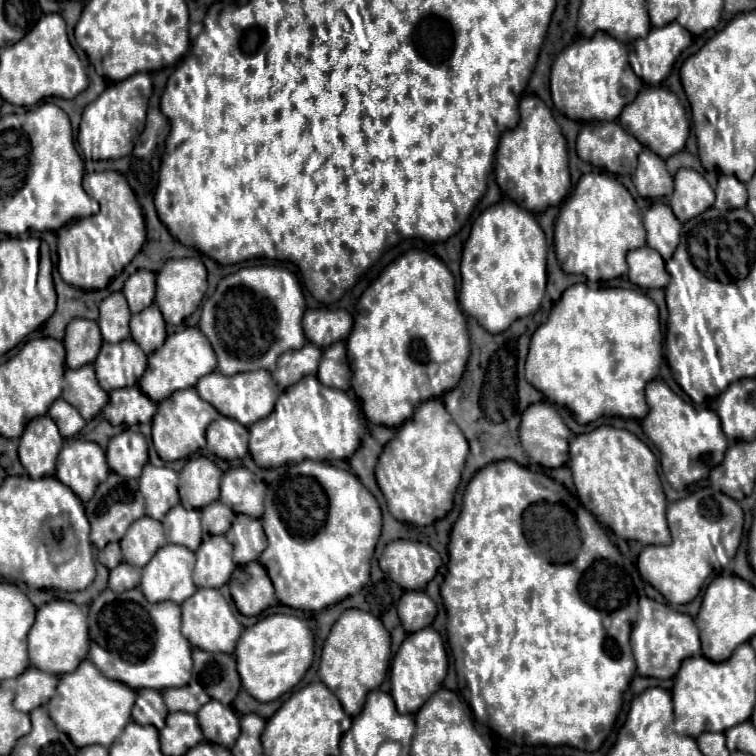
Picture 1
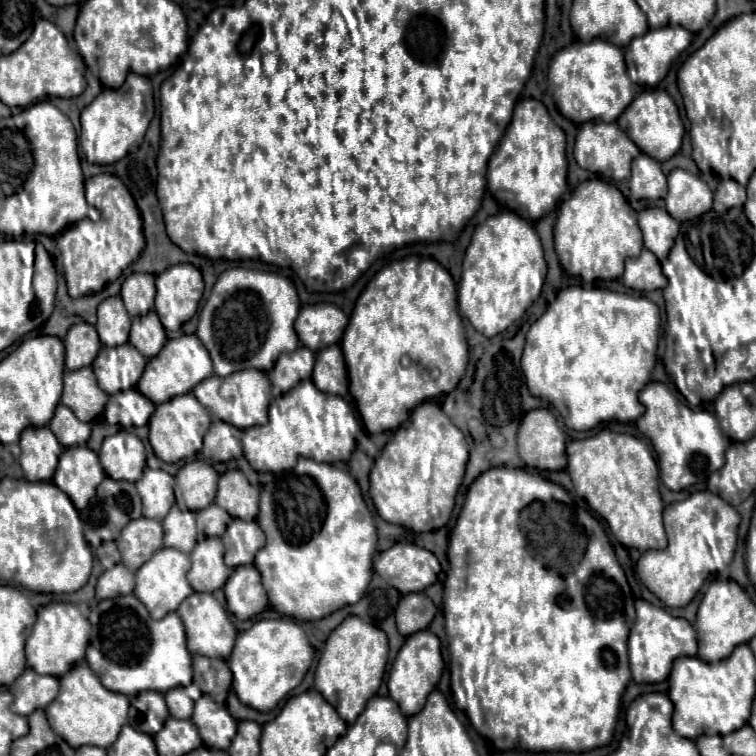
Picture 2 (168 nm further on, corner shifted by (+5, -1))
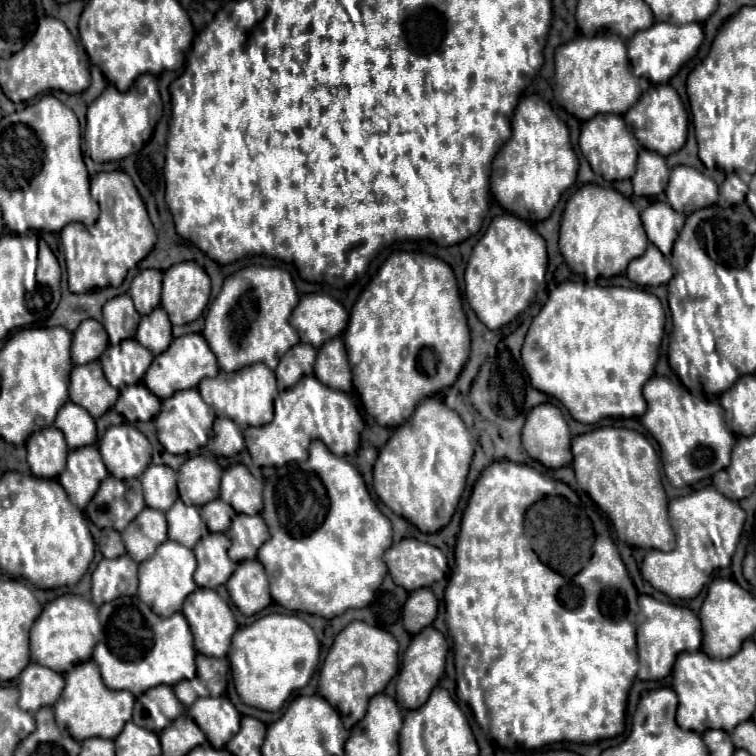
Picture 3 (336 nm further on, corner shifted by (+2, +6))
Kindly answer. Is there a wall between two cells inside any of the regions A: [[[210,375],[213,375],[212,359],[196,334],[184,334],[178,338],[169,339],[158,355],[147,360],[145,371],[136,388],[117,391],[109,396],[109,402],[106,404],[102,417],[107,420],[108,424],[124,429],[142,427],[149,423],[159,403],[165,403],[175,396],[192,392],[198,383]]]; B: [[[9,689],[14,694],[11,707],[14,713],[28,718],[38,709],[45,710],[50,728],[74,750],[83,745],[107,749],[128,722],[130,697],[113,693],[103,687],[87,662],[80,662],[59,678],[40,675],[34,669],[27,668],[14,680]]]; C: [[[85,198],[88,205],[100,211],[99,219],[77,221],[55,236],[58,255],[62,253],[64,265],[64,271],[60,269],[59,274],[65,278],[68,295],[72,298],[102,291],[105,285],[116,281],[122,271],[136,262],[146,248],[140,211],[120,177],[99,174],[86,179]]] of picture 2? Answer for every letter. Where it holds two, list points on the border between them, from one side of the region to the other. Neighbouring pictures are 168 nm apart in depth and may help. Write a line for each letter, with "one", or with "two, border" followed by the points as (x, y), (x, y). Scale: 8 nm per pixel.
A: two, border (136, 388), (147, 397), (157, 405)
B: two, border (59, 678), (58, 693), (45, 710)
C: one

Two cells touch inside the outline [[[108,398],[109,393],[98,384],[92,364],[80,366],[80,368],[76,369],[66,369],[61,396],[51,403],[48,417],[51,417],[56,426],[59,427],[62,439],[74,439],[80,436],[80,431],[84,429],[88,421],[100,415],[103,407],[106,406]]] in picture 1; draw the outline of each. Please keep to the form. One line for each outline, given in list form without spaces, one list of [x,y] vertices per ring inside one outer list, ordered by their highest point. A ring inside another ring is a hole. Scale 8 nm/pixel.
[[[92,364],[76,369],[66,369],[60,398],[82,414],[86,422],[100,415],[109,398],[109,393],[99,386]]]
[[[60,397],[51,403],[48,417],[51,417],[52,421],[59,427],[59,432],[64,440],[79,437],[80,431],[84,429],[87,423],[76,408]]]

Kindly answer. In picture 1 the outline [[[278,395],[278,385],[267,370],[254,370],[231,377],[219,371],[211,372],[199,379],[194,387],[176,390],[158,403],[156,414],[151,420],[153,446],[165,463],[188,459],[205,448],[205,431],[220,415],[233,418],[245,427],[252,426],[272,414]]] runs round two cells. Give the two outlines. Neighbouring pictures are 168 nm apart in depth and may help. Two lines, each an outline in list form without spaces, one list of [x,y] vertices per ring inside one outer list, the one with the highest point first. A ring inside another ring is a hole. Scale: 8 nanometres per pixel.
[[[254,370],[252,372],[240,373],[227,377],[219,371],[211,372],[197,381],[197,393],[203,400],[210,402],[220,415],[233,418],[245,427],[252,426],[255,422],[267,418],[275,409],[278,399],[278,385],[267,370]]]
[[[191,387],[176,390],[170,397],[158,403],[158,409],[151,420],[151,438],[153,446],[165,463],[181,458],[190,458],[205,448],[206,429],[216,418],[220,418],[219,411],[199,396],[196,388]]]

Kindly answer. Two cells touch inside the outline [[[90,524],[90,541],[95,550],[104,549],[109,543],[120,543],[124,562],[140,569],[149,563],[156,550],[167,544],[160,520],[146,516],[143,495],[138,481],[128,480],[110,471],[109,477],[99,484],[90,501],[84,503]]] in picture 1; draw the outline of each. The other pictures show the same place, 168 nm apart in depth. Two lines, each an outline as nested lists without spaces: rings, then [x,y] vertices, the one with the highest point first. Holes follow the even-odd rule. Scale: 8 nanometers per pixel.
[[[112,471],[109,477],[99,484],[90,501],[84,503],[84,509],[90,524],[90,541],[95,550],[104,549],[109,543],[120,543],[132,522],[146,515],[138,481],[125,479]]]
[[[144,515],[132,522],[120,540],[124,562],[140,569],[149,563],[156,550],[167,544],[160,520]]]

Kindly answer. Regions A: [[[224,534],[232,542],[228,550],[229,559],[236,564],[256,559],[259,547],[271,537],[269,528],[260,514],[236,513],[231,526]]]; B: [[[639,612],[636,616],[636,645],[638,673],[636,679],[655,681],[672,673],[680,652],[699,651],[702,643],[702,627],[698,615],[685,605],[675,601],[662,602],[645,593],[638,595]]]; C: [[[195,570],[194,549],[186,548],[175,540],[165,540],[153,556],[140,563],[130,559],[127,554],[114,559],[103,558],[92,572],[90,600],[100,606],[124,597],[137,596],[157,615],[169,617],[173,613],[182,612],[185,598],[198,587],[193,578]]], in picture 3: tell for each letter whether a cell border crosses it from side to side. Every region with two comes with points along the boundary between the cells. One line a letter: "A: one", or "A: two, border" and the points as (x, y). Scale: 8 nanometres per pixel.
A: one
B: one
C: two, border (138, 563), (137, 579), (136, 595)

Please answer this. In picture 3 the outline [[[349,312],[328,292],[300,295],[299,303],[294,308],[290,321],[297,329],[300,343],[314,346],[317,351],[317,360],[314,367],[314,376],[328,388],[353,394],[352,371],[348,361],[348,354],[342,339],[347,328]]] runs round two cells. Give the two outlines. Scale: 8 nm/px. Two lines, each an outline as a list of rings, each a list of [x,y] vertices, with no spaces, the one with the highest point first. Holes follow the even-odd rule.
[[[328,292],[300,295],[290,321],[297,329],[300,343],[307,343],[318,349],[336,337],[342,337],[347,328],[349,312]]]
[[[342,337],[325,341],[317,351],[314,376],[328,388],[353,394],[352,371]]]

